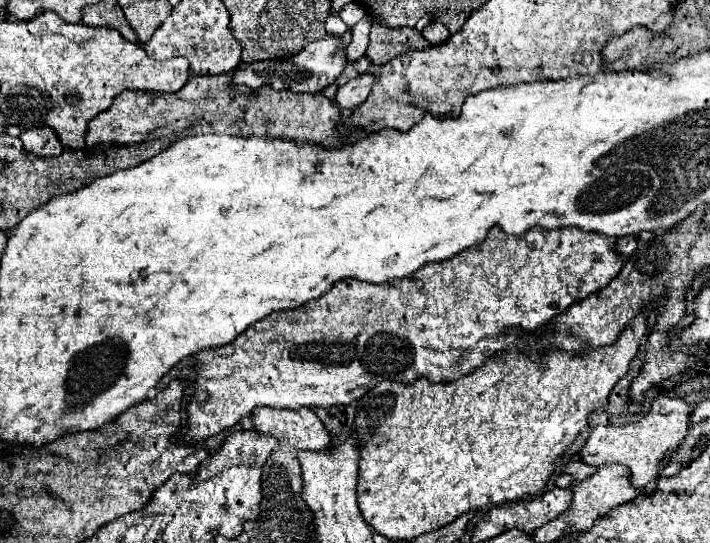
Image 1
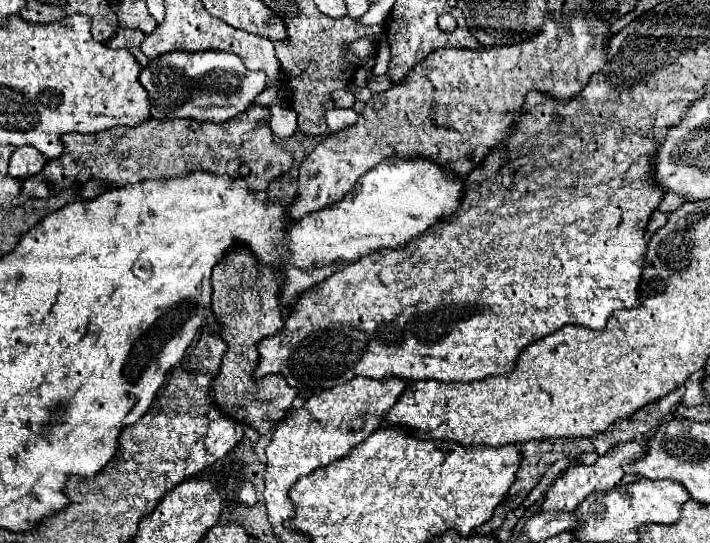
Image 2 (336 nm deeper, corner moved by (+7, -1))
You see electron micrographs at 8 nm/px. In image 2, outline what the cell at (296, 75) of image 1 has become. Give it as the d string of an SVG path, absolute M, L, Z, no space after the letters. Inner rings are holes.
M169 52L151 60L147 68L143 68L139 82L149 92L151 100L151 116L157 120L169 118L193 118L193 120L211 120L211 122L225 122L247 110L255 96L265 90L267 76L263 72L251 72L243 66L243 60L233 52Z

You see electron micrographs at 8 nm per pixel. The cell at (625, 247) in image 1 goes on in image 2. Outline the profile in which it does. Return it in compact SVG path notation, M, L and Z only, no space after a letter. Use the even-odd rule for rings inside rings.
M655 210L653 214L651 214L651 220L649 220L649 224L647 224L647 232L649 234L653 234L653 232L657 232L663 224L667 222L667 214L661 214L659 210Z

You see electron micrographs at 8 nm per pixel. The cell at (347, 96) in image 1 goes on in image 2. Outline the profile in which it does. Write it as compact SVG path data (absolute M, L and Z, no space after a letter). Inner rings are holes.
M331 108L331 110L327 110L325 120L327 120L329 130L337 132L341 128L347 128L347 126L355 124L357 122L357 116L359 114L353 108Z

